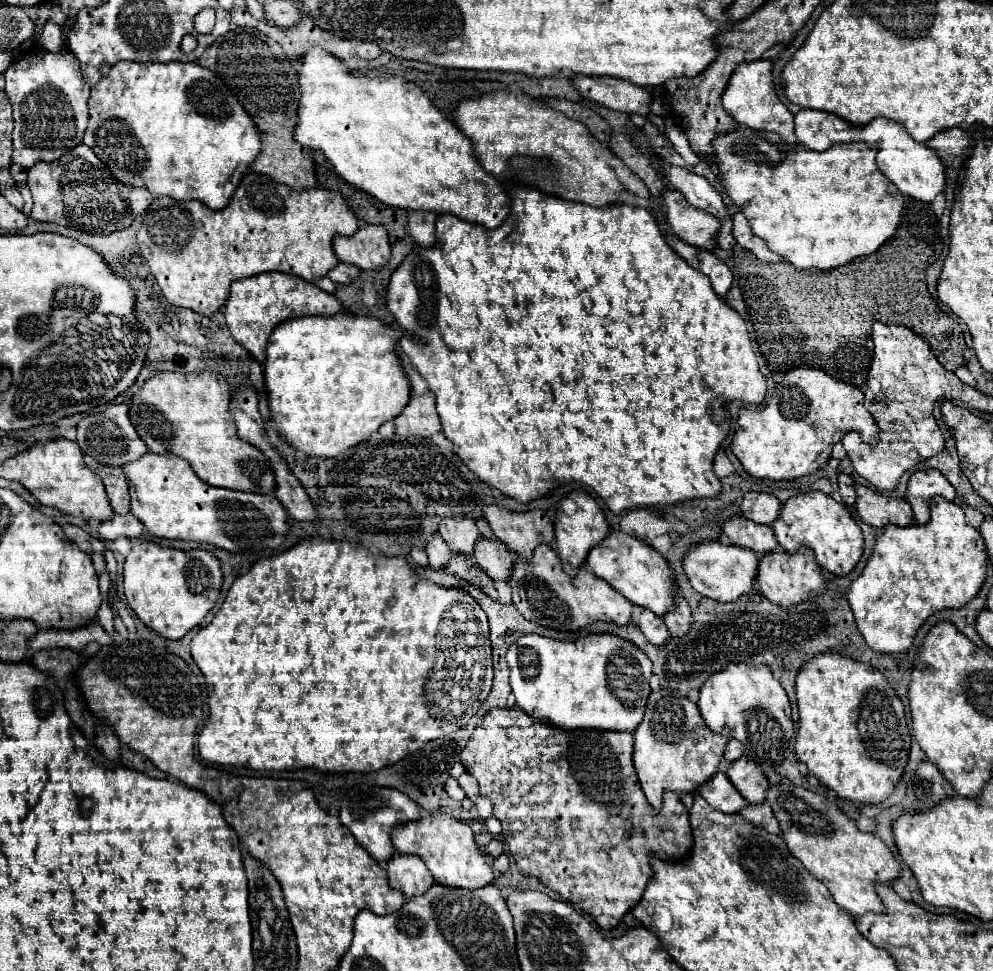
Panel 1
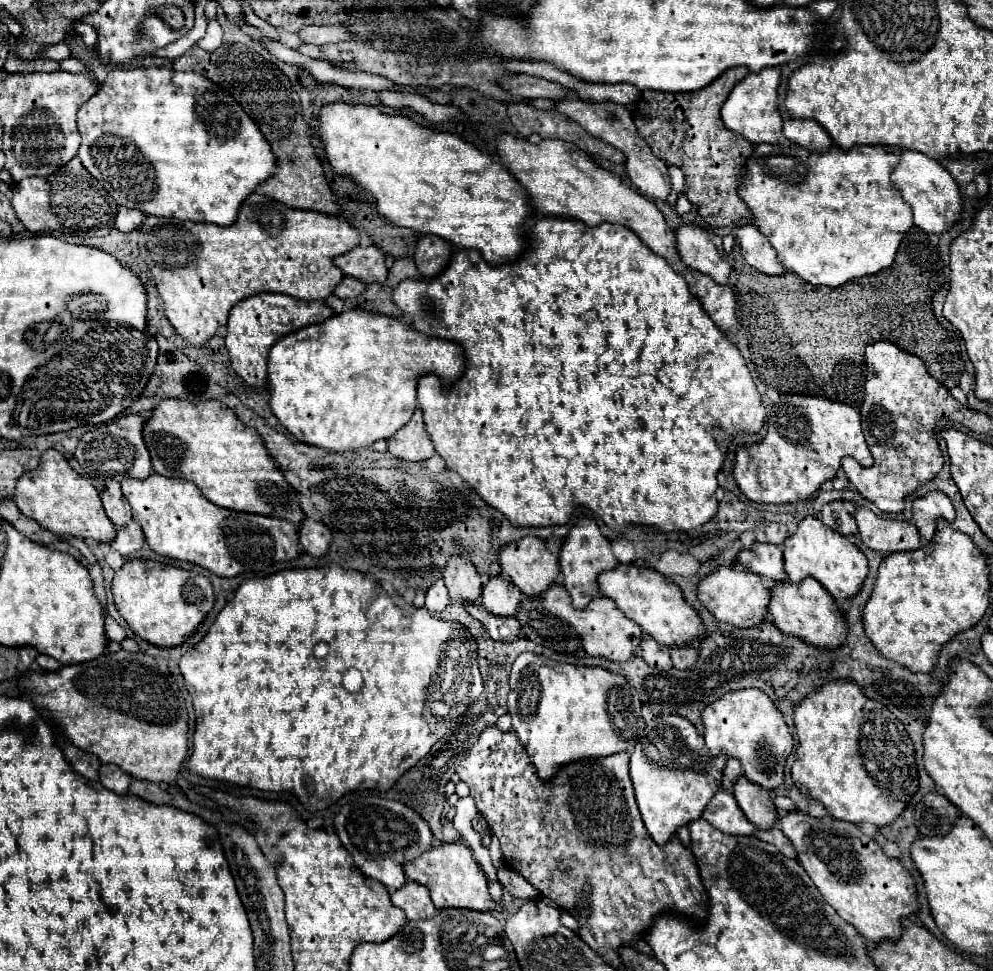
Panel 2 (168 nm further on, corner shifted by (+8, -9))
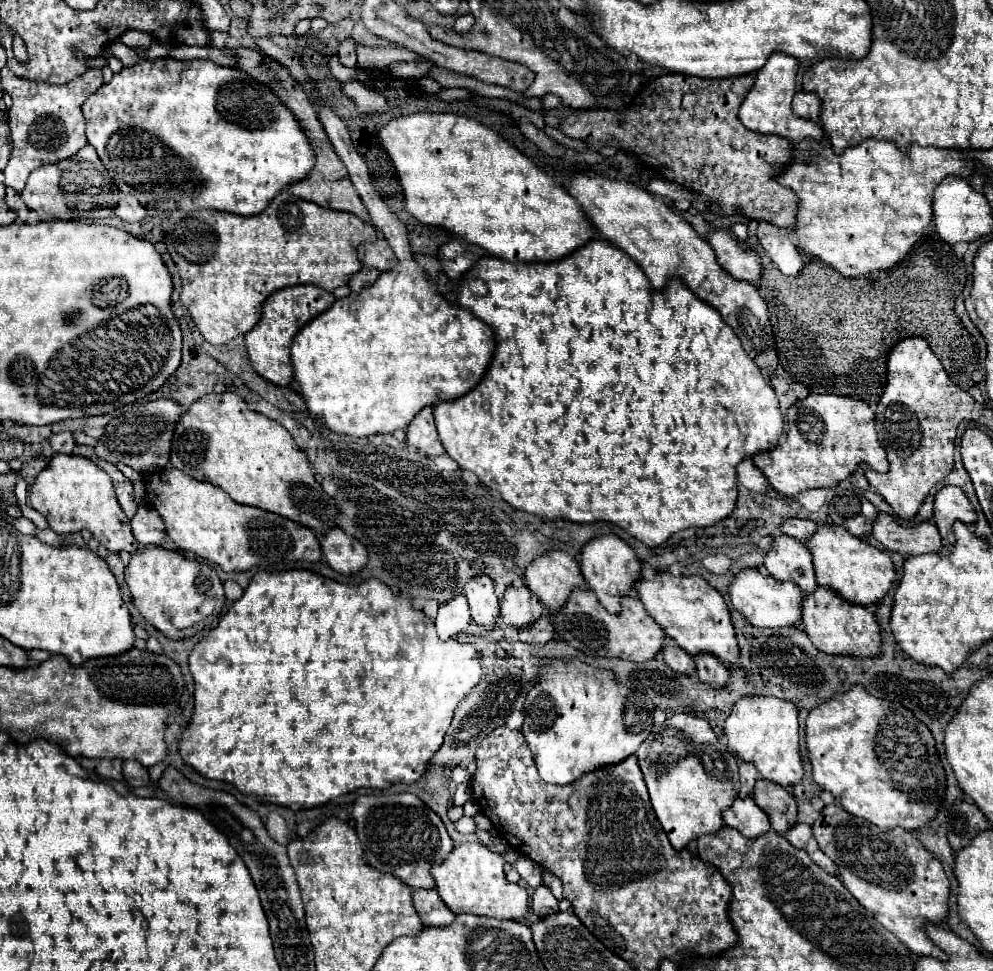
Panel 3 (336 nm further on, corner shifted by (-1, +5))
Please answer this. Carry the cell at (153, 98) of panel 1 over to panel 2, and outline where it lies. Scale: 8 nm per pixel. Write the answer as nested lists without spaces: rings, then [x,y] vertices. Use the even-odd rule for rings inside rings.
[[[135,68],[135,69],[114,69],[107,74],[105,82],[99,86],[97,94],[85,102],[79,108],[77,114],[77,126],[81,134],[81,146],[79,146],[79,160],[83,166],[101,182],[101,186],[113,196],[113,200],[119,206],[125,208],[137,208],[145,214],[163,216],[163,218],[179,218],[179,220],[193,220],[193,222],[211,222],[219,226],[229,226],[237,220],[237,212],[241,202],[269,176],[275,174],[275,160],[273,152],[265,140],[265,136],[259,132],[255,122],[243,112],[243,108],[217,84],[209,82],[205,76],[197,72],[177,72],[173,68]]]

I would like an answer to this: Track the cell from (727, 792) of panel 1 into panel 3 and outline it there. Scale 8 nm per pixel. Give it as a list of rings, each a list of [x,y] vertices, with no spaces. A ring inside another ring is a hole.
[[[736,798],[732,808],[724,812],[724,822],[750,840],[770,830],[770,820],[766,812],[760,810],[752,798]]]

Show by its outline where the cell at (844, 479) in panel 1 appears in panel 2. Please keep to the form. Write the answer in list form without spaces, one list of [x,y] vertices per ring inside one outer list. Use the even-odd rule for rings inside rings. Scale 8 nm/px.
[[[833,500],[833,502],[823,506],[821,520],[829,528],[833,528],[833,530],[837,530],[841,534],[853,534],[853,532],[857,532],[853,512],[855,512],[853,502],[849,502],[849,500]]]

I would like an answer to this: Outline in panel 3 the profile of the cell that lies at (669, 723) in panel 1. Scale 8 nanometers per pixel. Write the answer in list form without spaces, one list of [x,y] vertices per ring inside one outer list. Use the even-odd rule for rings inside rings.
[[[674,714],[662,726],[654,728],[642,746],[636,752],[638,764],[642,768],[650,802],[656,812],[658,822],[668,834],[670,844],[676,850],[684,850],[690,840],[696,840],[704,834],[714,834],[724,826],[722,812],[732,806],[734,796],[738,796],[740,780],[738,780],[738,760],[726,750],[726,744],[712,732],[710,724],[696,714]]]

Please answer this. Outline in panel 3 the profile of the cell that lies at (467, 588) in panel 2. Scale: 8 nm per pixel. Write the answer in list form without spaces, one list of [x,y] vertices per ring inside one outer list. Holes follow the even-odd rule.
[[[476,576],[464,586],[464,596],[470,604],[474,624],[494,630],[500,620],[500,602],[494,594],[494,582],[488,576]]]

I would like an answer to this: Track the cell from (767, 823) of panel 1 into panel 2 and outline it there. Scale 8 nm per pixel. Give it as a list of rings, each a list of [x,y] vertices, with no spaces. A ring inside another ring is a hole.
[[[777,826],[775,828],[769,828],[769,830],[757,830],[755,836],[761,838],[761,840],[765,840],[765,842],[769,842],[769,844],[773,844],[781,854],[785,854],[789,858],[795,858],[793,856],[795,854],[795,848],[791,848],[791,842],[785,838],[785,834]]]

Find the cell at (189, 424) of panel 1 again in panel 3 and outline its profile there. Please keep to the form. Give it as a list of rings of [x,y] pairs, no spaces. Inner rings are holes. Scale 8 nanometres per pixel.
[[[234,392],[206,394],[182,414],[176,424],[170,460],[174,468],[190,478],[220,486],[238,504],[290,518],[320,532],[320,536],[338,526],[334,500],[316,482],[306,454],[296,446],[290,432],[264,414],[250,410]]]

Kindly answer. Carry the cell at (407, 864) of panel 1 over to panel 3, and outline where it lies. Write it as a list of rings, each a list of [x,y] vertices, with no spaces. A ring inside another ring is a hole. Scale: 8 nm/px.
[[[416,890],[414,892],[414,908],[422,918],[424,926],[450,926],[454,922],[454,914],[444,906],[436,890]]]

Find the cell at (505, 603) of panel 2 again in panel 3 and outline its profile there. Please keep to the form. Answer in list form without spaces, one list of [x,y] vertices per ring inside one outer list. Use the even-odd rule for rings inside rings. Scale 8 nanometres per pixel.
[[[506,588],[504,600],[500,604],[500,616],[506,626],[526,628],[542,616],[542,602],[528,588]]]

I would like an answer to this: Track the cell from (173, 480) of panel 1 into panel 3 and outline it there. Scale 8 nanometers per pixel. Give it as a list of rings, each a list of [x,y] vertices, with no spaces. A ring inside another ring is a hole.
[[[176,468],[170,470],[160,470],[154,472],[152,478],[146,482],[146,492],[148,502],[160,512],[166,532],[172,538],[172,542],[178,546],[182,552],[194,552],[200,558],[210,560],[212,564],[218,564],[224,572],[242,572],[250,570],[254,566],[270,566],[270,564],[292,564],[292,562],[318,562],[322,558],[320,542],[316,534],[288,518],[282,518],[278,514],[254,508],[254,506],[244,506],[234,502],[224,490],[212,486],[210,482],[198,482],[186,474],[182,474]]]

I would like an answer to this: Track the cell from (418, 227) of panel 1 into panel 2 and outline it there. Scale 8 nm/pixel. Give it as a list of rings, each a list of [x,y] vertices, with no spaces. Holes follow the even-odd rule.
[[[425,234],[417,240],[413,260],[417,264],[417,270],[425,278],[431,278],[445,268],[445,264],[449,262],[451,252],[453,252],[453,246],[447,240],[437,238],[433,234]]]

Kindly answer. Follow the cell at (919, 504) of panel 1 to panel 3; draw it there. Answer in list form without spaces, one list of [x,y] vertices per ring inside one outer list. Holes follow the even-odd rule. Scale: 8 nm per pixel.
[[[946,486],[936,494],[936,500],[934,500],[934,524],[938,526],[942,540],[946,544],[954,544],[952,524],[956,520],[964,524],[974,524],[976,512],[970,506],[970,500],[966,498],[962,488]]]

